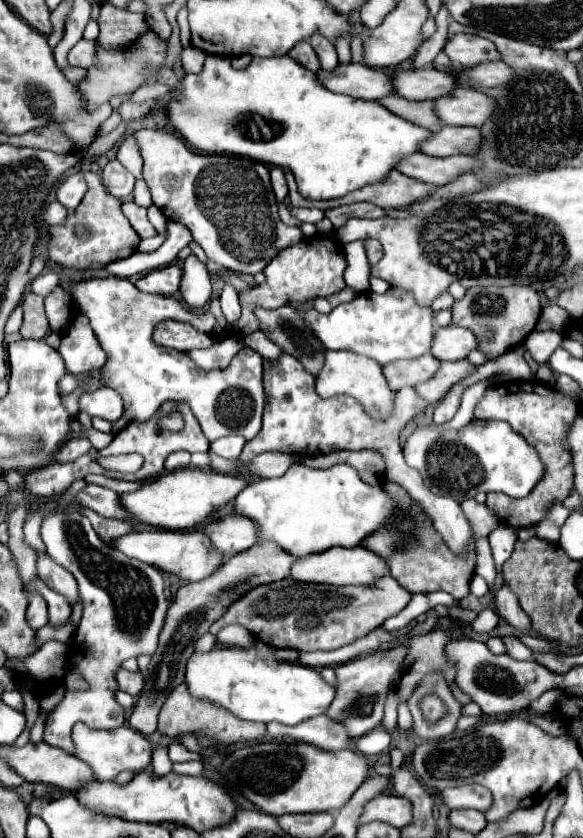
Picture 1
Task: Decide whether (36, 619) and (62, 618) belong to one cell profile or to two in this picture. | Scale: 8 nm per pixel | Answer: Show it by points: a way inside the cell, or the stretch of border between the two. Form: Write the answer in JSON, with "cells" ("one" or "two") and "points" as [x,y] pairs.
{"cells":"two","points":[[28,593],[39,593],[46,600],[49,613],[49,624]]}

